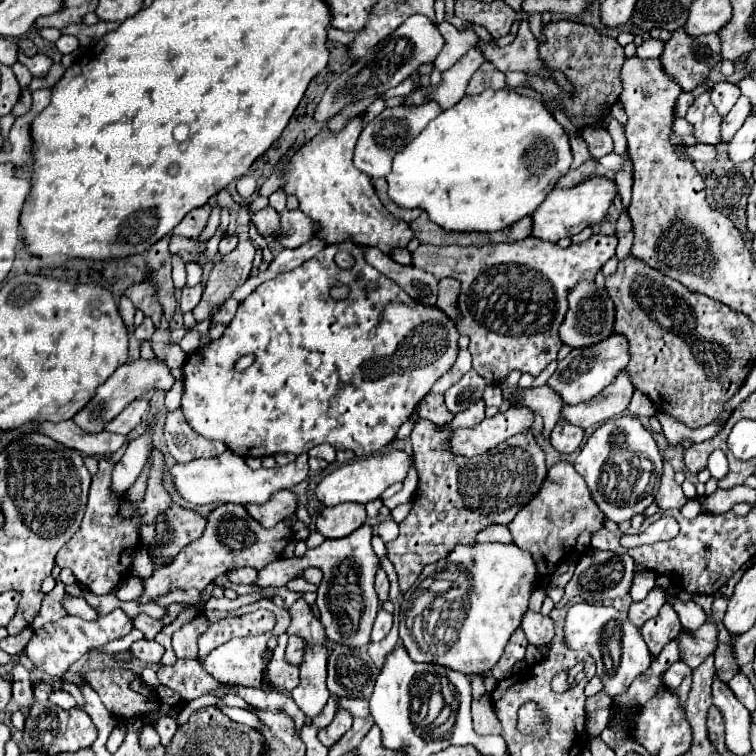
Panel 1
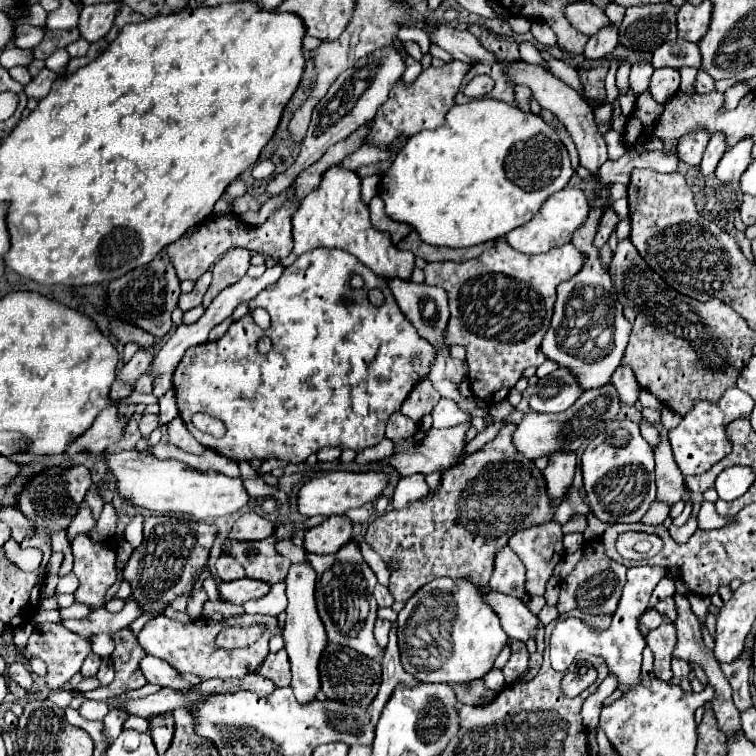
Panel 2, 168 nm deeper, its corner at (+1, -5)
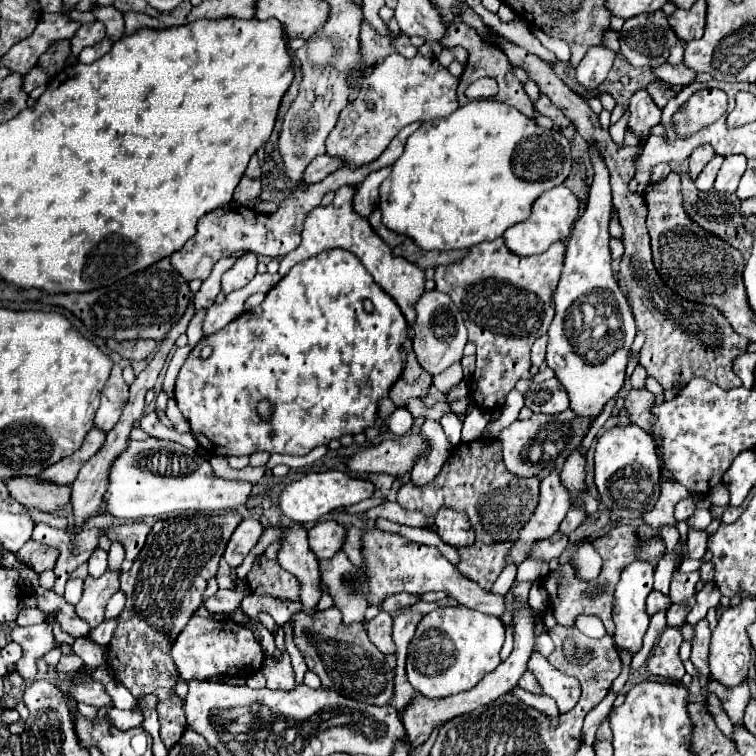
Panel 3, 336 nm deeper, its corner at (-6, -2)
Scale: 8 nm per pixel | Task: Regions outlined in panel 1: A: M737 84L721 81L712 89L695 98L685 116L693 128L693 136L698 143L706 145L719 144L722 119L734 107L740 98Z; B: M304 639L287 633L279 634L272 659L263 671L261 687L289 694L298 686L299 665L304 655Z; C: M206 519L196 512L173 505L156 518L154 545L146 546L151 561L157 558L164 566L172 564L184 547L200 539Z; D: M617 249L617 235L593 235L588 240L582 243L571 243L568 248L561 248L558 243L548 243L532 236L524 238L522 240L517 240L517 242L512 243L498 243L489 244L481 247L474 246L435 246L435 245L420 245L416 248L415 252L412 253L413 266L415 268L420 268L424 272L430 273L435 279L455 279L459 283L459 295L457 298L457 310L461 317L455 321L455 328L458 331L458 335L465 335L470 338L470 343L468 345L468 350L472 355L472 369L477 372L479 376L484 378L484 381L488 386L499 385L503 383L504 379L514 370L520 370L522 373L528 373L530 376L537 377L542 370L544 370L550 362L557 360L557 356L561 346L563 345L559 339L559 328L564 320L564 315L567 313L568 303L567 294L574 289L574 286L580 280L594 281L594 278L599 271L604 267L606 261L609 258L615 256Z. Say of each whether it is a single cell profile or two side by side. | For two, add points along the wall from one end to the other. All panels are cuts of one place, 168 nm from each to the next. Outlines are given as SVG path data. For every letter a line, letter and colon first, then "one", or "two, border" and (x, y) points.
A: two, border (710, 90), (709, 100), (722, 118)
B: two, border (289, 635), (283, 657), (290, 664), (298, 666)
C: one
D: one

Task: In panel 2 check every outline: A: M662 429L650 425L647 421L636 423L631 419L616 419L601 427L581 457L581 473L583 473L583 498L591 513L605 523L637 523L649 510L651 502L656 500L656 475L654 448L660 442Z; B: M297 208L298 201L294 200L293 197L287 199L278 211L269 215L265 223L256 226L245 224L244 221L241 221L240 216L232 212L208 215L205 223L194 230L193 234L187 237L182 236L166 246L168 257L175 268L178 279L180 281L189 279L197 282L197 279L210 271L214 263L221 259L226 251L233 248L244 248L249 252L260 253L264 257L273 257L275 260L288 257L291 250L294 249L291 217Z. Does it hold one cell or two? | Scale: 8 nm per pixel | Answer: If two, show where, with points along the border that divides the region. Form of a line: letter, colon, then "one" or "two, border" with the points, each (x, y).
A: two, border (640, 424), (640, 434), (653, 448)
B: one

